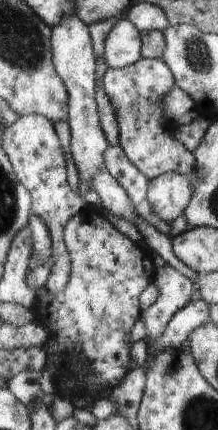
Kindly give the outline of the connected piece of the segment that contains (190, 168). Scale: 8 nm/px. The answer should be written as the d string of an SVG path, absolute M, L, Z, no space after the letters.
M142 58L126 69L108 67L104 74L104 91L115 112L119 143L128 159L148 177L156 179L168 173L191 174L197 167L197 156L173 136L175 124L166 115L166 95L174 91L177 80L164 59Z

